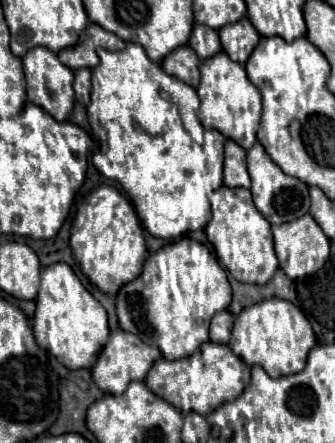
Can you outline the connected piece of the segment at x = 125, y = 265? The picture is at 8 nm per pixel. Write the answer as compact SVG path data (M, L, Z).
M100 186L92 190L78 206L72 222L70 246L82 272L106 294L116 294L122 282L134 280L142 272L146 258L144 230L138 214L132 202L112 186Z

